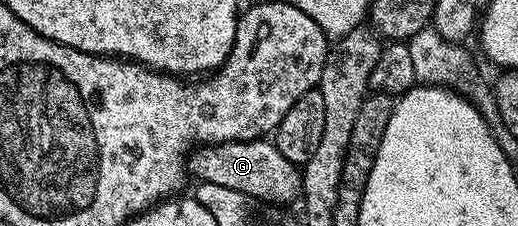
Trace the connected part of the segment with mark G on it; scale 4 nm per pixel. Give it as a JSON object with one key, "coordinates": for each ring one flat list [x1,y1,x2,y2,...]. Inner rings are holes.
{"coordinates":[[261,140,235,141,233,143,198,145,188,153,186,171,204,184,228,187,244,193,250,199,279,202,295,201,302,191,302,173,277,150,274,141]]}

